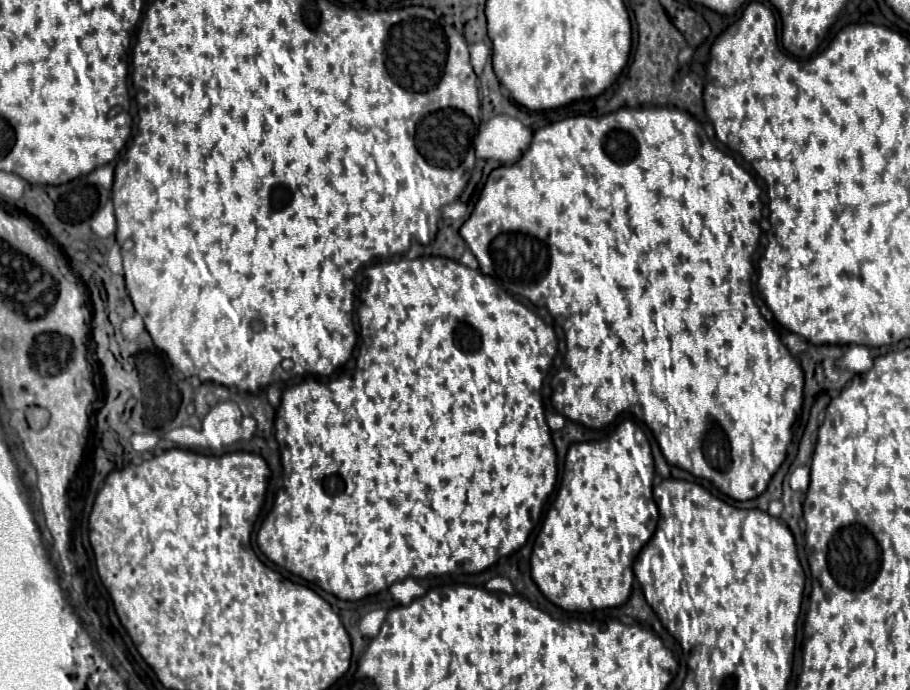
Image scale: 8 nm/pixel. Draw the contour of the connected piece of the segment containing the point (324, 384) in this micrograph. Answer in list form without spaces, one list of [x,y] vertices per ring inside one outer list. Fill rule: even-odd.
[[[429,256],[429,258],[403,258],[399,262],[373,264],[363,270],[365,282],[359,294],[359,324],[363,344],[357,354],[355,372],[329,380],[307,378],[301,384],[283,390],[281,406],[275,418],[275,438],[281,450],[283,464],[283,490],[279,490],[269,516],[263,520],[257,534],[261,552],[277,566],[287,568],[291,574],[335,594],[341,600],[361,600],[379,594],[395,582],[405,578],[443,576],[453,572],[481,572],[499,562],[499,558],[517,552],[529,538],[531,530],[539,524],[543,506],[555,488],[557,462],[551,430],[545,422],[541,402],[543,380],[547,378],[553,358],[557,354],[557,336],[535,312],[513,300],[489,276],[471,270],[461,262]]]

